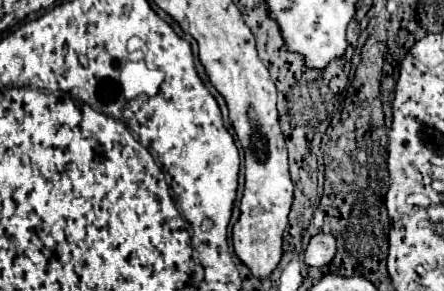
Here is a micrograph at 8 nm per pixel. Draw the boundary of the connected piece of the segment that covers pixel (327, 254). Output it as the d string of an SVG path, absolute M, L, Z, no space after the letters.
M327 233L313 235L305 249L305 265L323 267L329 265L333 257L335 257L335 237Z

